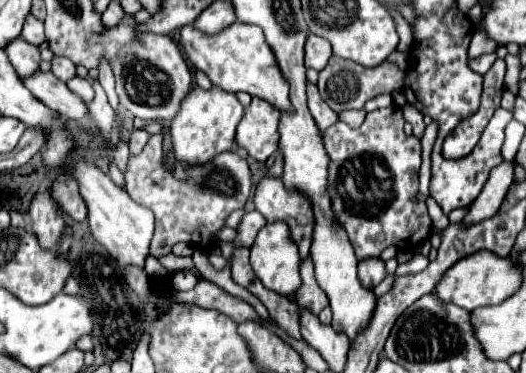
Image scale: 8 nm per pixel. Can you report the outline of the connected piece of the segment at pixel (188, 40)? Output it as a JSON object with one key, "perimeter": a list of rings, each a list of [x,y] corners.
{"perimeter":[[[235,22],[221,34],[207,36],[189,24],[181,28],[181,46],[185,48],[191,64],[197,70],[203,70],[215,86],[227,92],[247,92],[271,102],[271,106],[275,106],[279,112],[293,112],[289,102],[289,84],[285,82],[283,72],[275,62],[275,54],[267,46],[259,26]]]}

